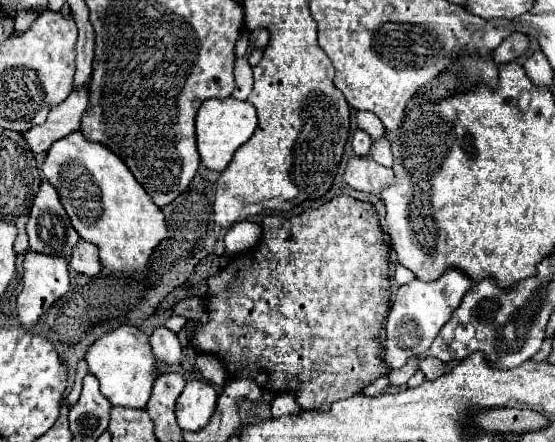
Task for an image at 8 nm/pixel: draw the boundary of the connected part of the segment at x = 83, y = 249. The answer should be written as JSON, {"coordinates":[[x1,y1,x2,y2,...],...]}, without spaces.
{"coordinates":[[82,241,80,245,76,245,76,251,72,251,72,261,70,261,72,269,84,275,98,275,102,265,100,265,100,257,98,257,98,247,94,243]]}

